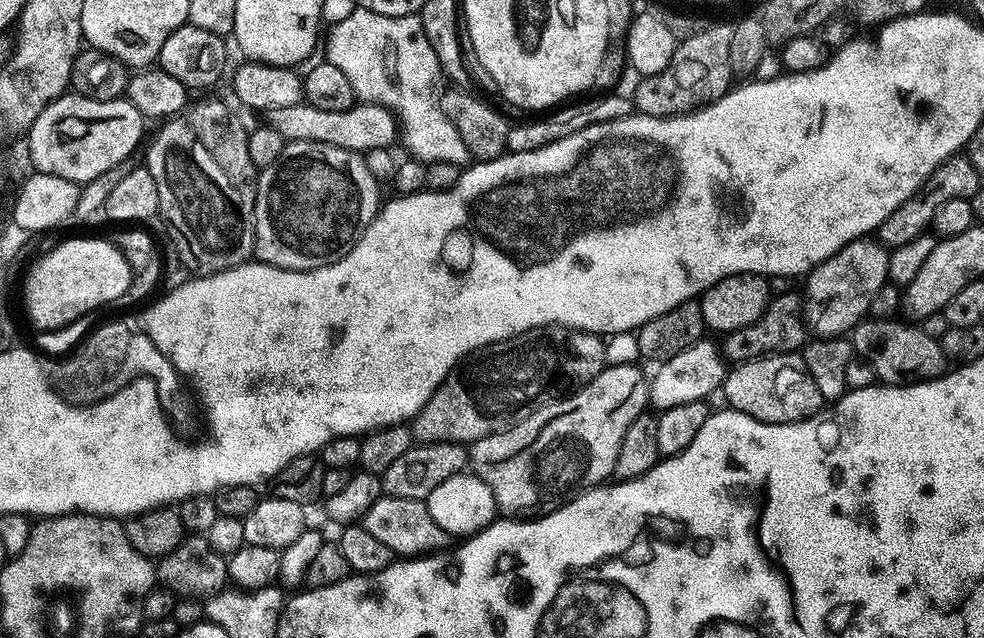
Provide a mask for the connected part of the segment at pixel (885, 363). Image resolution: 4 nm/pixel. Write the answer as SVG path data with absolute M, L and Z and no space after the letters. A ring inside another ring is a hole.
M865 318L860 321L852 340L852 350L855 355L870 362L870 366L874 366L877 381L886 384L918 384L921 380L936 380L949 371L950 362L944 356L939 340L930 338L930 334L923 332L915 323L907 323L903 324L900 318Z

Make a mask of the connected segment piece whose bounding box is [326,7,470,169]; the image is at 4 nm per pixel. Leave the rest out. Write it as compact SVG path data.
M357 7L350 18L343 22L331 25L328 36L327 63L338 66L350 86L354 86L357 101L365 104L377 104L389 112L398 121L398 140L409 157L413 160L422 160L425 165L434 162L448 162L463 169L469 163L470 157L458 130L444 116L440 105L440 96L436 92L436 79L441 79L440 63L434 54L434 46L426 38L426 30L422 30L419 15L387 16L374 14L370 10Z

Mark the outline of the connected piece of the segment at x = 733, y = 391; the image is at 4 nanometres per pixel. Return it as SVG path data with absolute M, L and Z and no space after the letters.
M773 352L759 356L727 369L722 393L728 399L727 407L767 424L793 424L815 416L825 407L826 401L818 394L810 370L806 370L803 355L795 352Z

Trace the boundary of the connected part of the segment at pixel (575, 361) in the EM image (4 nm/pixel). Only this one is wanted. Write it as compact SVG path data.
M549 324L546 328L535 328L529 332L518 334L514 338L506 338L502 342L488 344L485 348L480 348L478 351L465 356L456 367L450 370L450 374L441 382L438 386L438 390L434 390L434 394L428 399L426 406L422 406L420 413L410 422L412 439L422 444L459 444L461 446L468 446L471 445L473 440L481 440L490 434L506 430L510 426L522 422L522 418L526 418L534 410L538 410L544 404L550 404L554 400L559 400L561 396L588 385L588 383L606 367L604 346L605 341L601 339L597 333L579 332L576 328L564 328L561 324Z

